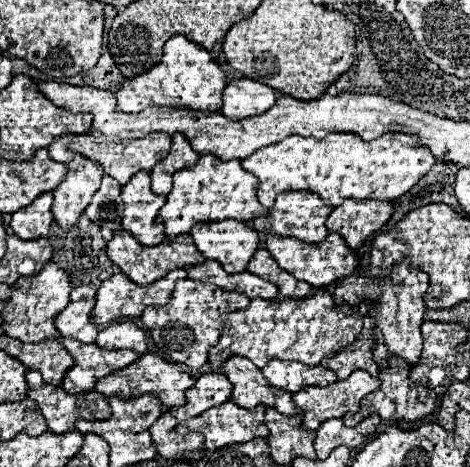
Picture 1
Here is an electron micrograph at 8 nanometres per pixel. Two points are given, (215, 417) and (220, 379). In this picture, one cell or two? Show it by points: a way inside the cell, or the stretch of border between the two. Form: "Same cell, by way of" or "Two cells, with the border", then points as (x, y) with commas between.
Two cells, with the border (176, 424), (186, 423), (192, 418), (206, 413), (206, 410), (214, 406), (231, 401)

